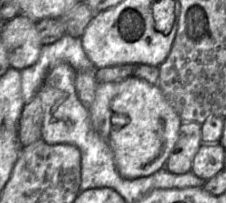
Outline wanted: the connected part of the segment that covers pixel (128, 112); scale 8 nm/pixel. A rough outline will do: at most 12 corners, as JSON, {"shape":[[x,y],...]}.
{"shape":[[99,83],[88,111],[123,178],[165,168],[183,121],[158,85]]}

